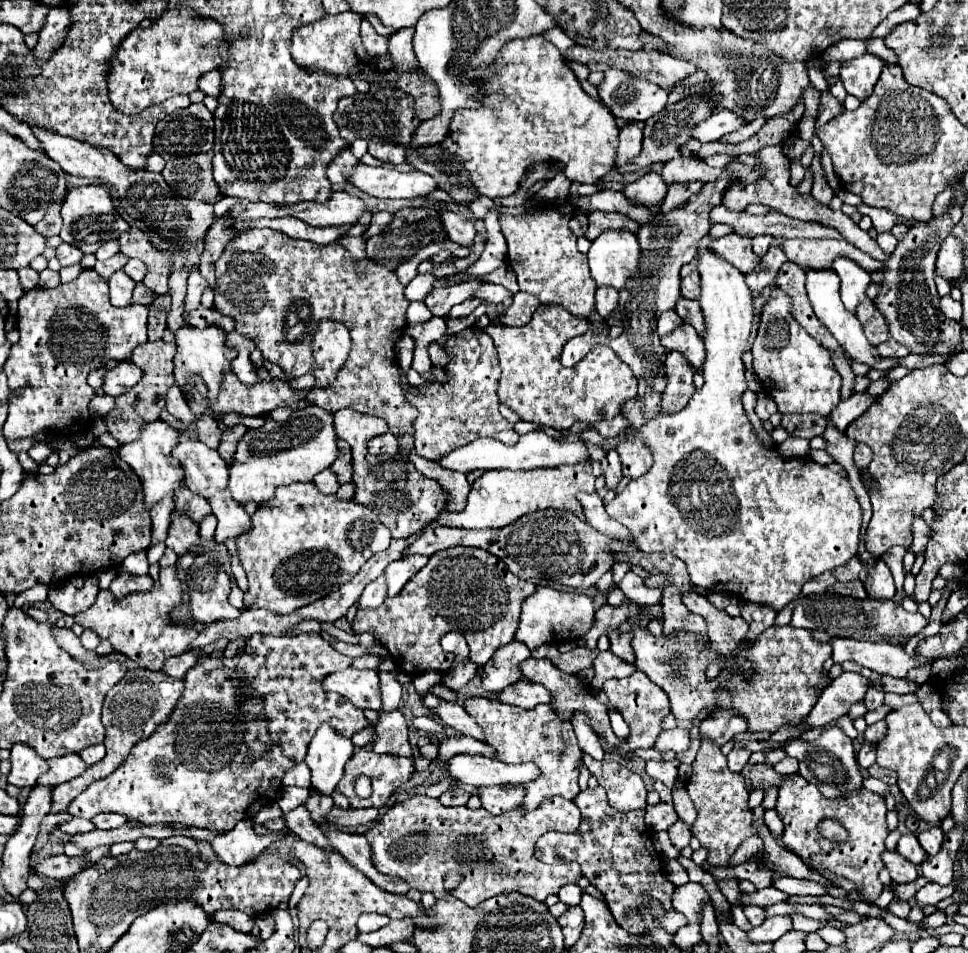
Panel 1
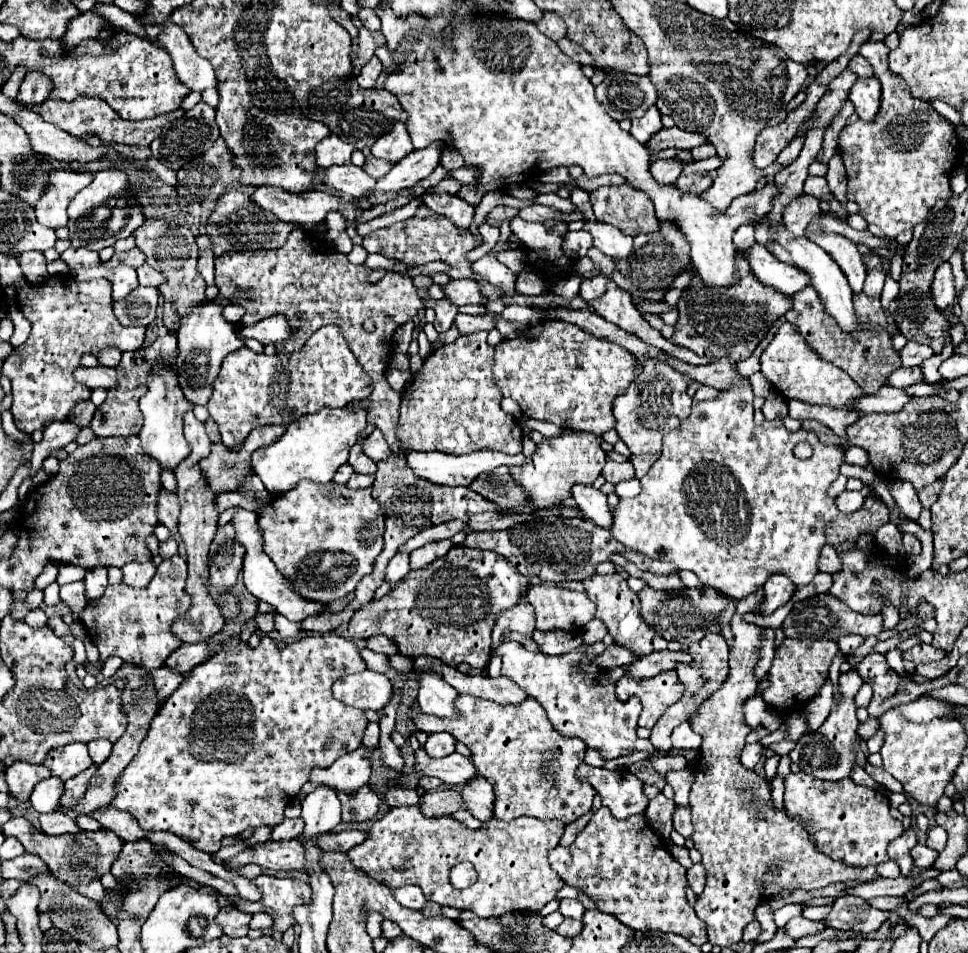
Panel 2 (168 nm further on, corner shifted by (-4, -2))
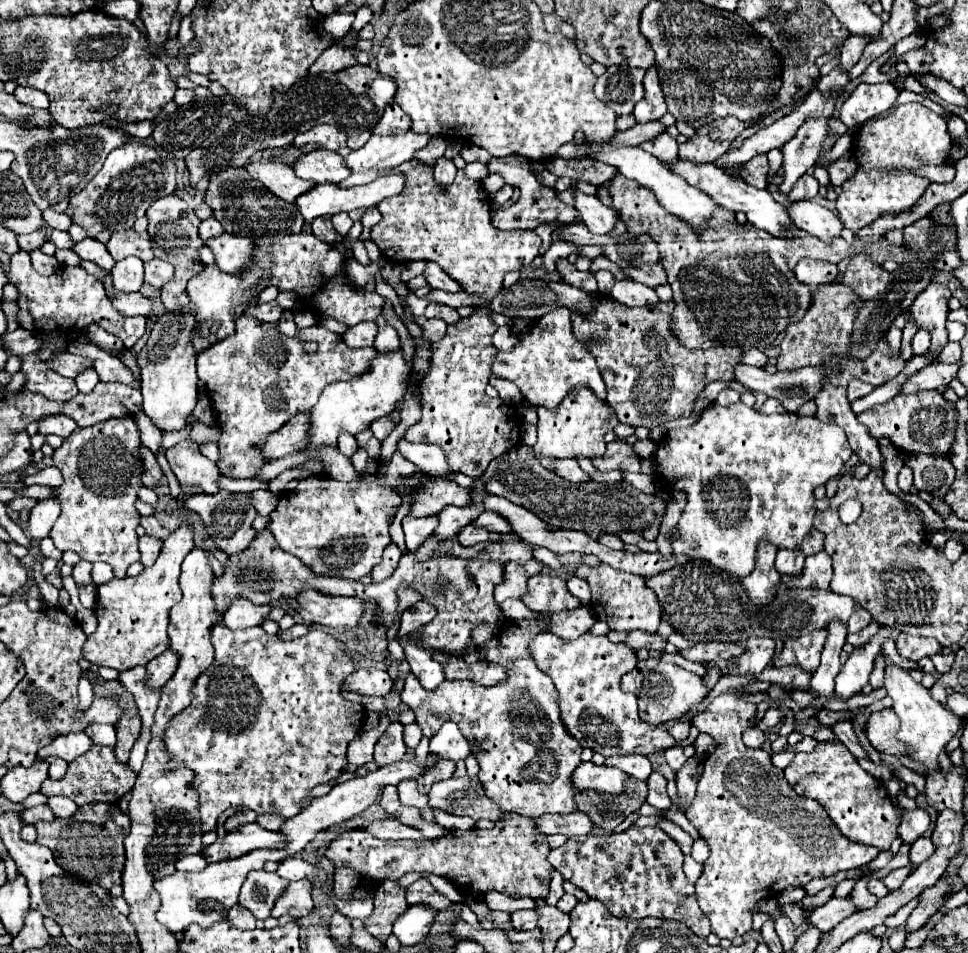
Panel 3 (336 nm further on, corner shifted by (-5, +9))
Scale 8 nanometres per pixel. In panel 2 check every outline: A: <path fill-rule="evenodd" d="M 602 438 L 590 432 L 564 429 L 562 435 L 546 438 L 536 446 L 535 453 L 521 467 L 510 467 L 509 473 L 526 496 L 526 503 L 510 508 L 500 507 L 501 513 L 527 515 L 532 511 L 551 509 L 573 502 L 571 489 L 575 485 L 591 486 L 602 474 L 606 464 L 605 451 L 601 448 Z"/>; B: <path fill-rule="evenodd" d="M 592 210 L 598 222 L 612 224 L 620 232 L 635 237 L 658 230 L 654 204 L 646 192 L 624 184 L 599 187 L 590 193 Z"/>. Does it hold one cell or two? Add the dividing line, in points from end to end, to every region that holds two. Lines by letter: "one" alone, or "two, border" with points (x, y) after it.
A: one
B: one

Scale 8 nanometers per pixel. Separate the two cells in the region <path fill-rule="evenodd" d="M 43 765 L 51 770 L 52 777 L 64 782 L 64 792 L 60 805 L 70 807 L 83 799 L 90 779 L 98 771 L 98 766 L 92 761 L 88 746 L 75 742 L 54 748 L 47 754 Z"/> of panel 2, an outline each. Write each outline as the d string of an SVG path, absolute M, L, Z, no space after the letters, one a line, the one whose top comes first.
M82 742L67 744L63 748L54 748L43 761L43 765L51 770L52 777L59 778L64 783L72 780L93 764L87 744Z
M93 764L87 770L84 770L84 772L80 772L72 780L65 781L60 805L70 807L78 803L79 800L82 800L87 790L87 785L90 783L90 779L95 775L95 771L98 771L98 766Z

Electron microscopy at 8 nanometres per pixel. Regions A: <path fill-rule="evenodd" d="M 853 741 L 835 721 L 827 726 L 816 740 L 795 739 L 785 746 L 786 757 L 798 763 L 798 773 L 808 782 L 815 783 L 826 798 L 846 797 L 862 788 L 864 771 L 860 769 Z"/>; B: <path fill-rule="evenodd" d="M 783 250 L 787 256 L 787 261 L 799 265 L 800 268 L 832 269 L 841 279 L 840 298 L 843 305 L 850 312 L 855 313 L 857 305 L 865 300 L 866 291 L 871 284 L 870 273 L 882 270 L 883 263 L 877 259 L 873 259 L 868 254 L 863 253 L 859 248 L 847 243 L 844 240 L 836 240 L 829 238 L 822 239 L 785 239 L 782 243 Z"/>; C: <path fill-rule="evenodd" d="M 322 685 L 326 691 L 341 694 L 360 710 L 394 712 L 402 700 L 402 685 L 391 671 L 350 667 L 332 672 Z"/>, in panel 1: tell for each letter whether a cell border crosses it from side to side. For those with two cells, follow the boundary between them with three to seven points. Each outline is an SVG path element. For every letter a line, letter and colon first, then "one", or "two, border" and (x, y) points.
A: one
B: two, border (831, 268), (831, 263), (841, 254), (857, 261), (869, 273)
C: two, border (379, 672), (380, 691), (380, 710)

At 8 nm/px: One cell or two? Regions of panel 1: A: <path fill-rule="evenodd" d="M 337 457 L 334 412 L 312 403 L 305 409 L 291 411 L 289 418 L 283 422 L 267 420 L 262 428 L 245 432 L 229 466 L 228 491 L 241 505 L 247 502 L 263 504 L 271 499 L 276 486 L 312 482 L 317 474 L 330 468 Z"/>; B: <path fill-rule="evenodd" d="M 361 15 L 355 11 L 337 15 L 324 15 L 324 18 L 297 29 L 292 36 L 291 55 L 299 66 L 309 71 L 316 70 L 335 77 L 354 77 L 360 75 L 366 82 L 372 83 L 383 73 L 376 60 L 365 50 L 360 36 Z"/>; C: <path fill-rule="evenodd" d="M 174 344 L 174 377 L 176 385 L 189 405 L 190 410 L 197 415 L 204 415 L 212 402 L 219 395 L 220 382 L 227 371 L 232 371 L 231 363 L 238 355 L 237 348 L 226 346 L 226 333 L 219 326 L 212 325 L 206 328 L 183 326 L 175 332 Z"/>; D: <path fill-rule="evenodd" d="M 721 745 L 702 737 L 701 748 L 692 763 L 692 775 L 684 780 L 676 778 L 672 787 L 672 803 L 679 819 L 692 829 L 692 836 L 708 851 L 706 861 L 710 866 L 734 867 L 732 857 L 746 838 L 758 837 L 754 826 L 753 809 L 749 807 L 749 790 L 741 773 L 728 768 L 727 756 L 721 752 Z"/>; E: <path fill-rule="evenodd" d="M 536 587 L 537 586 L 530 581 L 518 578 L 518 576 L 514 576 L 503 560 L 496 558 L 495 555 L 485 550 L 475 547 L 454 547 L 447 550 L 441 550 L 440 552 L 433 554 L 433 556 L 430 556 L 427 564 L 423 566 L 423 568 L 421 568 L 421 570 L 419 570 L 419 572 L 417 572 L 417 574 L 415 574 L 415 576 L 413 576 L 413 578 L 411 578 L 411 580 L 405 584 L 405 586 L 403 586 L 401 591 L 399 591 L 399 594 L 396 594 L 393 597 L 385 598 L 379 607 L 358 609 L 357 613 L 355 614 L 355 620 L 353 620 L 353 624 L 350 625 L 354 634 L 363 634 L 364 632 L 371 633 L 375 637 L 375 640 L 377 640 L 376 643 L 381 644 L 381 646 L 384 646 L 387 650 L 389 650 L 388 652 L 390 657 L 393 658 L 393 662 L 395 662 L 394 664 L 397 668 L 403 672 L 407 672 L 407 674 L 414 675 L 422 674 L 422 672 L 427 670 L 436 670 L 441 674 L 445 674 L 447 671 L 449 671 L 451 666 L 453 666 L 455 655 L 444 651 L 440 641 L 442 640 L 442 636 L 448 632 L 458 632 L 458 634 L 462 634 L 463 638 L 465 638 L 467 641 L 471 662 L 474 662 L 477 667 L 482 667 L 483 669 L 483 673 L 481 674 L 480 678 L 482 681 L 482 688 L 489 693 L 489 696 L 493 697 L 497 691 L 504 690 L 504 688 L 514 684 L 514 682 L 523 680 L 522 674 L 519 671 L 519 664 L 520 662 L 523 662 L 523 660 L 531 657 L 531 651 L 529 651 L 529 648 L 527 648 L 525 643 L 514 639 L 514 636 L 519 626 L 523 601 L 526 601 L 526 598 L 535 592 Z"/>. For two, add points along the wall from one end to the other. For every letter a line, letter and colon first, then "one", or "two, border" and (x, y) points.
A: one
B: one
C: one
D: two, border (685, 782), (686, 792), (696, 812), (691, 827)
E: two, border (514, 639), (501, 645), (492, 654), (491, 658), (481, 666)

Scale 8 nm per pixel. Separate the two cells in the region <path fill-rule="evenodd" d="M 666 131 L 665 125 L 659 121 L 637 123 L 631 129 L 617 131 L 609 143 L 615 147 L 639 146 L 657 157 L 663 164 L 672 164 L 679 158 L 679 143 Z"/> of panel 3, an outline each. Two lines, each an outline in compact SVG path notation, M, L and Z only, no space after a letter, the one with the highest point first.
M650 121L644 124L637 123L631 129L617 131L617 134L611 137L609 143L615 147L640 146L643 141L655 139L660 133L666 131L665 125L659 121Z
M667 132L660 133L655 139L643 141L639 147L657 157L663 164L672 164L679 158L679 143Z

